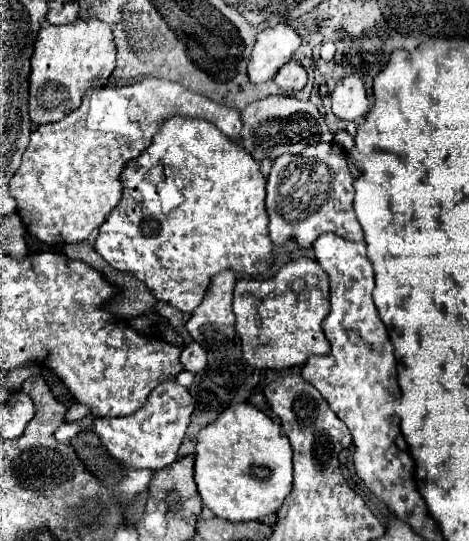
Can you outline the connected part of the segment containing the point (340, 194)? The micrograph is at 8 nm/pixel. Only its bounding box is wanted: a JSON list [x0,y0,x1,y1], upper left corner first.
[267,142,363,248]

